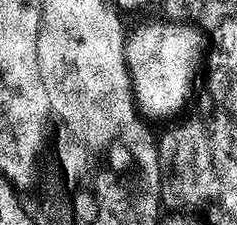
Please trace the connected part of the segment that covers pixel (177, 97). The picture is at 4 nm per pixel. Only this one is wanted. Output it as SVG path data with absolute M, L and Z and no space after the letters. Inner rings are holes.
M160 21L147 23L138 38L129 36L125 40L125 63L133 82L135 101L146 119L169 118L184 108L206 53L205 38L197 24Z

